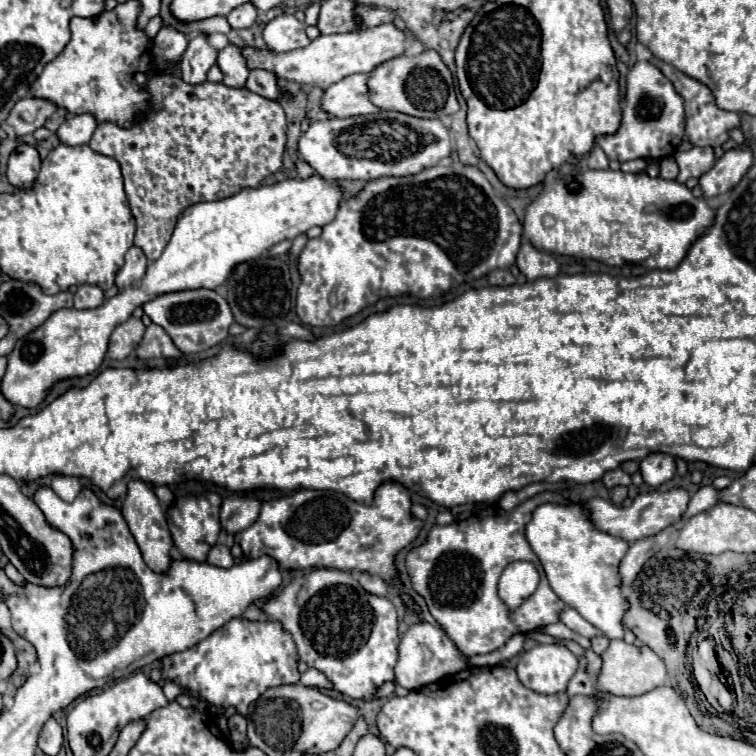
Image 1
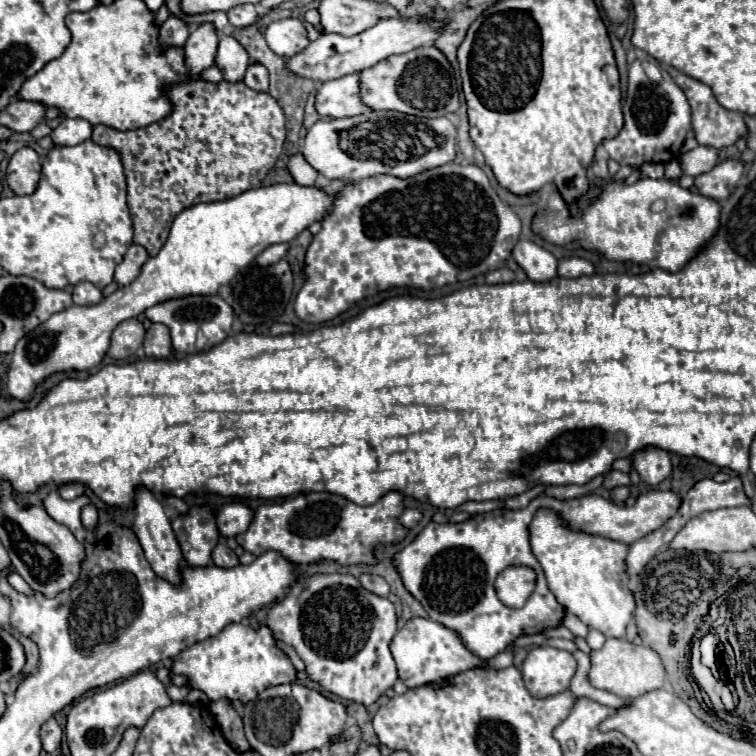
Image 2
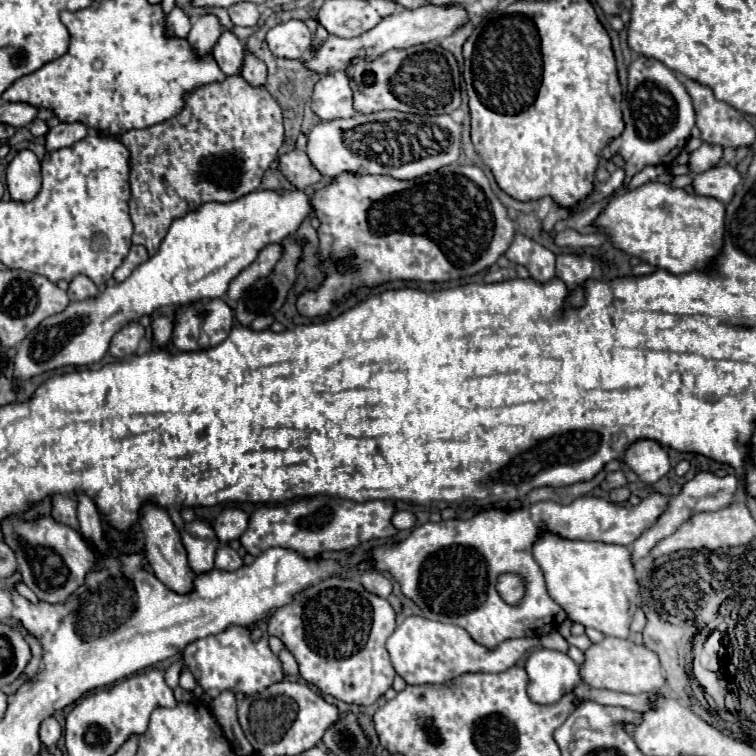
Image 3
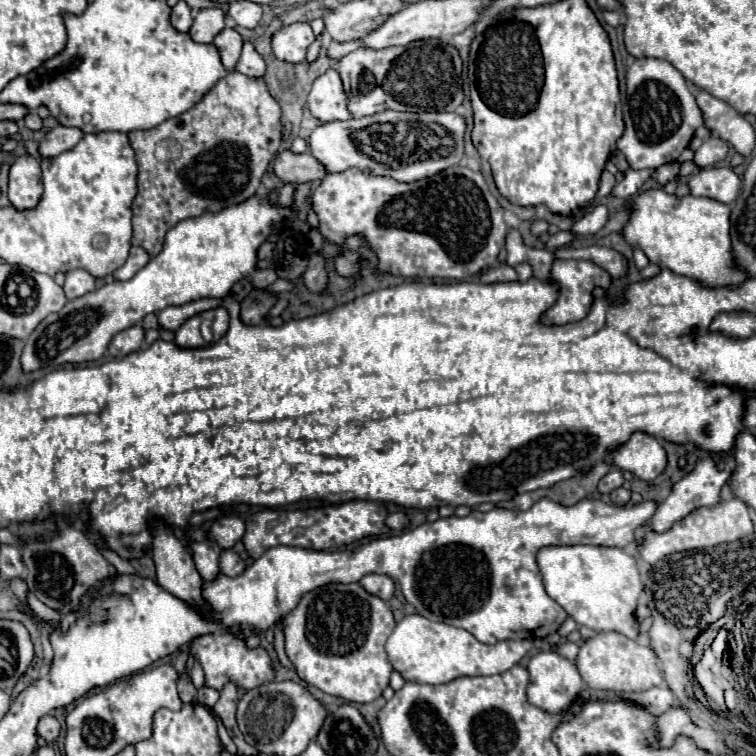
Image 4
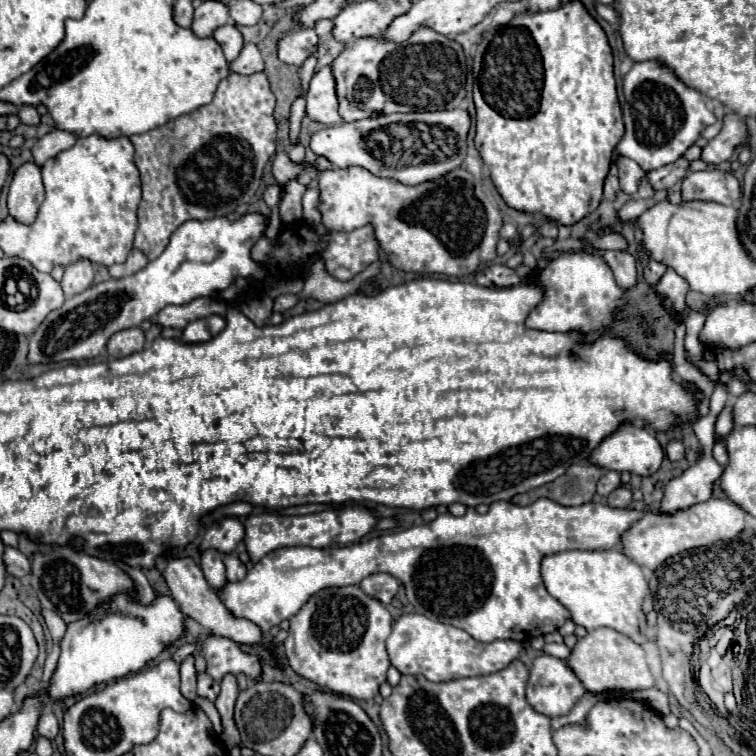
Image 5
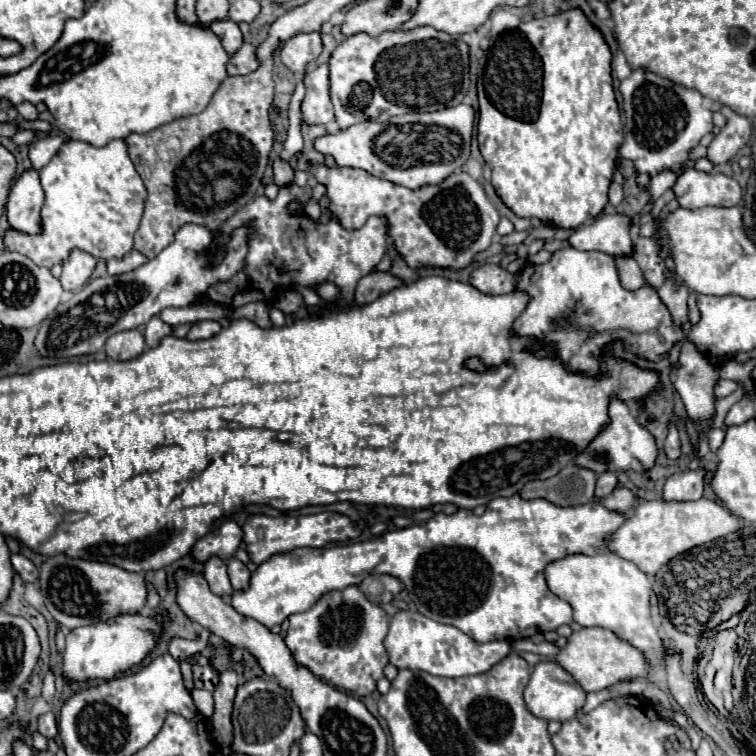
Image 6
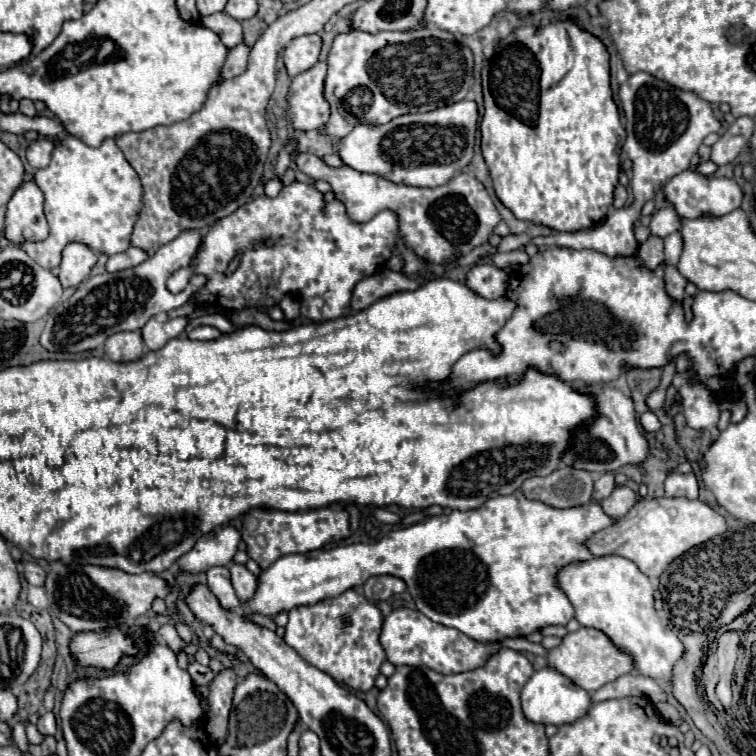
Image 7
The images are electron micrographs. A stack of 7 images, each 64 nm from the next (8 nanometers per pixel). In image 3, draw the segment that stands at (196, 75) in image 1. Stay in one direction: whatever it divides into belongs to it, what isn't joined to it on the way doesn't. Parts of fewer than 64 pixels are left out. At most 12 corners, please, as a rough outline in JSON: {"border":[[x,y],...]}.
{"border":[[208,14],[194,22],[186,40],[196,56],[212,54],[222,26]]}

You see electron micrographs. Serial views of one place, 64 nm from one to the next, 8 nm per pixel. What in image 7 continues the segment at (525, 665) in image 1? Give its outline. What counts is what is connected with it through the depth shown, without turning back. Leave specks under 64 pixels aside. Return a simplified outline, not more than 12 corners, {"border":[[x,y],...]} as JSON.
{"border":[[552,666],[536,670],[520,698],[526,718],[570,724],[590,694]]}

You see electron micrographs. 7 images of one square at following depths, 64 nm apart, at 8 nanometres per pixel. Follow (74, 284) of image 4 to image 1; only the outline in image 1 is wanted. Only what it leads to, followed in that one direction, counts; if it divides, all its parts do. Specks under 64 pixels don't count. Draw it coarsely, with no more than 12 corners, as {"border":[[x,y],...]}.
{"border":[[80,286],[74,294],[76,310],[98,308],[104,292],[98,286]]}

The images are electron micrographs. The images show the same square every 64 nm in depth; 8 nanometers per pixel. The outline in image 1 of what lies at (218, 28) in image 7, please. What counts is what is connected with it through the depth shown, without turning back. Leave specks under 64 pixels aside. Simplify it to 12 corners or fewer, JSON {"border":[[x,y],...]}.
{"border":[[238,46],[218,52],[218,66],[228,88],[244,88],[248,68]]}

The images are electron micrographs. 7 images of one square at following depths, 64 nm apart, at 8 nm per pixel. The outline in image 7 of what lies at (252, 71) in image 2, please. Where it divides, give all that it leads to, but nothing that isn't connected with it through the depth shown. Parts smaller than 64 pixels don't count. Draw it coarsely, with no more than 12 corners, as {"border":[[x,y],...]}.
{"border":[[232,48],[224,62],[222,78],[234,78],[248,68],[250,48]]}

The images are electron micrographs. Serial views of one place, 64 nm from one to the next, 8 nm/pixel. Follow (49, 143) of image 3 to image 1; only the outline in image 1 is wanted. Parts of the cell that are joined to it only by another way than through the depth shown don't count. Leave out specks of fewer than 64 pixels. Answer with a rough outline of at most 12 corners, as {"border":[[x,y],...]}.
{"border":[[92,114],[70,116],[58,136],[68,146],[86,144],[98,122]]}

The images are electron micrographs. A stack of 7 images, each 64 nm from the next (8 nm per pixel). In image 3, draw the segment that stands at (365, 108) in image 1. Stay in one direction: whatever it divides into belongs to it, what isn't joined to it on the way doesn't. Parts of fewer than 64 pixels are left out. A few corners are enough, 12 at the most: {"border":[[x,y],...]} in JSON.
{"border":[[322,76],[312,110],[320,120],[356,116],[350,76]]}

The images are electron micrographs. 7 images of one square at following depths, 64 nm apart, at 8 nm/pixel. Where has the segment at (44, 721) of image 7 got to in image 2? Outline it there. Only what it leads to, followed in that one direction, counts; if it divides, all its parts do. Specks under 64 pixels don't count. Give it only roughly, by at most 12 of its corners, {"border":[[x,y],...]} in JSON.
{"border":[[54,718],[40,730],[42,748],[54,752],[60,748],[62,728]]}

